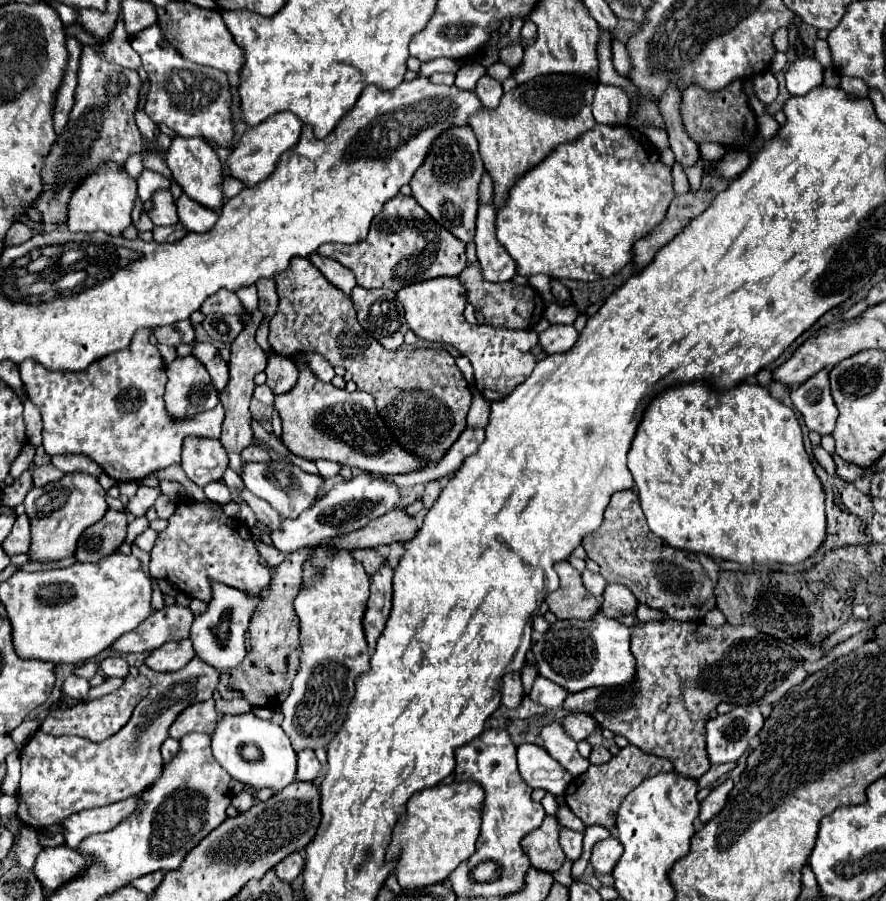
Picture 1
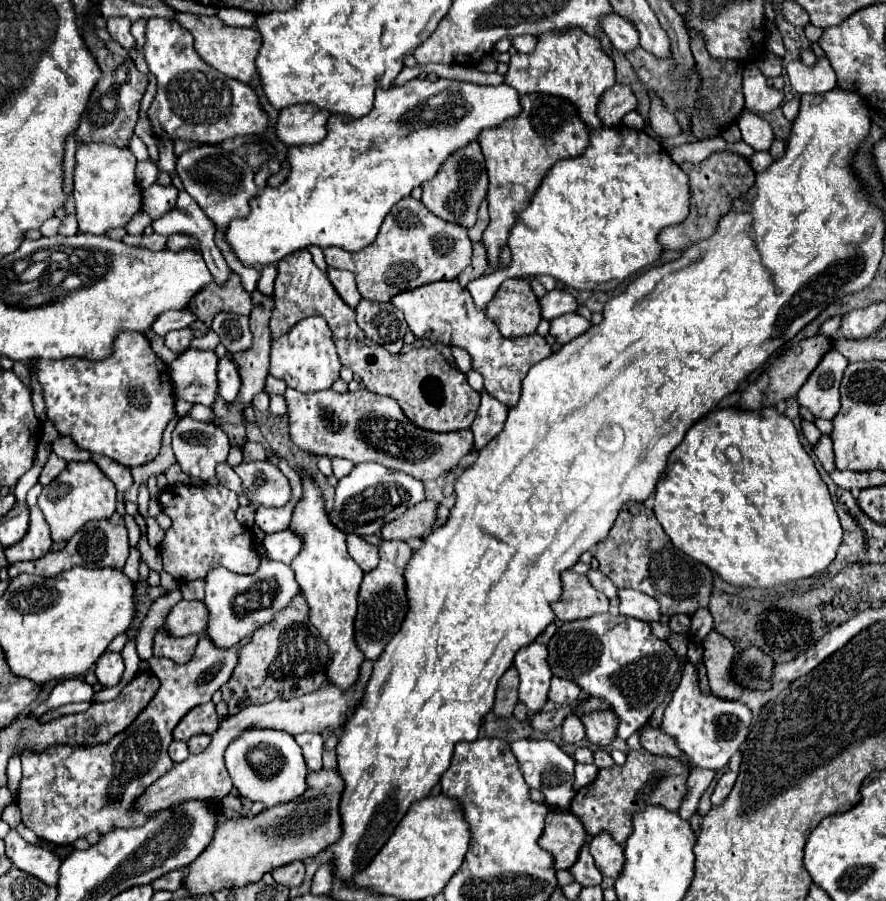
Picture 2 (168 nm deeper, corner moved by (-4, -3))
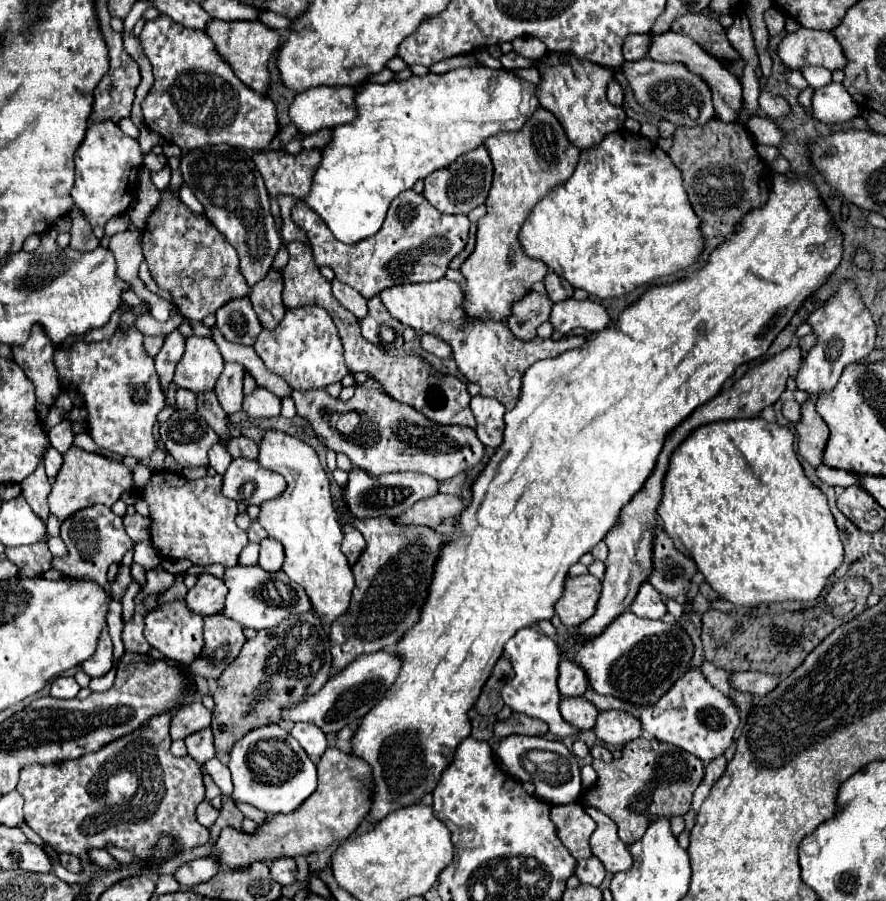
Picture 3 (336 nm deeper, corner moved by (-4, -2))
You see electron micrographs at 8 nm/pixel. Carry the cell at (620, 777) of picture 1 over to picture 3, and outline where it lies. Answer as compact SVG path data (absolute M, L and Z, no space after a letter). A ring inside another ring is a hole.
M636 739L622 749L620 759L604 763L594 759L592 767L598 773L598 781L586 789L582 803L598 807L602 813L614 819L618 825L618 837L632 845L644 837L644 831L658 817L686 815L692 803L692 795L704 777L704 763L680 747L660 743L656 739Z

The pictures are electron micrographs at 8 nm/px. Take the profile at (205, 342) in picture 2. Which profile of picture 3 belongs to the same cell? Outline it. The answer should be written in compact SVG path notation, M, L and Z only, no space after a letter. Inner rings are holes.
M168 187L160 191L160 201L148 215L148 223L142 229L142 251L156 285L172 293L181 313L188 319L202 321L208 313L214 313L230 299L246 297L250 293L246 279L240 273L234 247L224 239L224 235L220 235L220 231L216 231L208 217L192 215L192 211L188 211L180 199L172 199L172 195L168 195Z

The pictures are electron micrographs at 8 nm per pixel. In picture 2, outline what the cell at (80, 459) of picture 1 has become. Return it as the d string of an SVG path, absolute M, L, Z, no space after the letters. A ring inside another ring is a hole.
M56 438L52 448L54 448L54 454L66 462L90 462L92 460L90 452L80 450L70 438Z

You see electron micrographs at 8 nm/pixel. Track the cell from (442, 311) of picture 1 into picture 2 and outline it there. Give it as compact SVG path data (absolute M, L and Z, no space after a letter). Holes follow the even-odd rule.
M432 282L428 286L420 286L416 290L402 292L390 300L398 310L404 312L404 318L410 330L403 341L412 345L416 338L430 338L440 344L450 344L464 348L472 356L472 368L484 376L484 388L490 396L506 404L508 408L518 404L522 378L528 374L530 366L544 360L552 354L552 348L538 334L528 334L520 338L502 338L496 324L488 320L484 310L476 310L472 296L466 288L454 282Z

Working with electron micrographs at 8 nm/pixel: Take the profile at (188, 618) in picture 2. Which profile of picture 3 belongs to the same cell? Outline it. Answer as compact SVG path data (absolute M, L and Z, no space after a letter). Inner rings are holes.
M200 573L196 585L186 595L186 603L194 613L206 617L206 615L220 613L224 609L226 593L228 589L224 587L222 579L210 573Z

